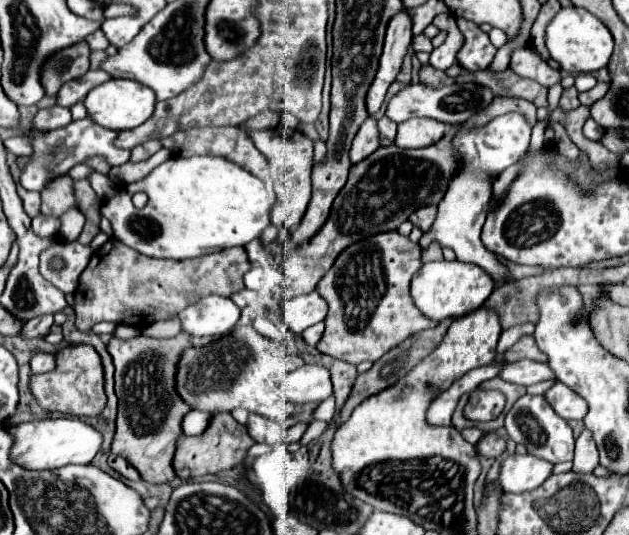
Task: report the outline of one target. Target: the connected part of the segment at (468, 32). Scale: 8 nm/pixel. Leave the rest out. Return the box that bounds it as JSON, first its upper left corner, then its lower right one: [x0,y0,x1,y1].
[457,19,495,71]

